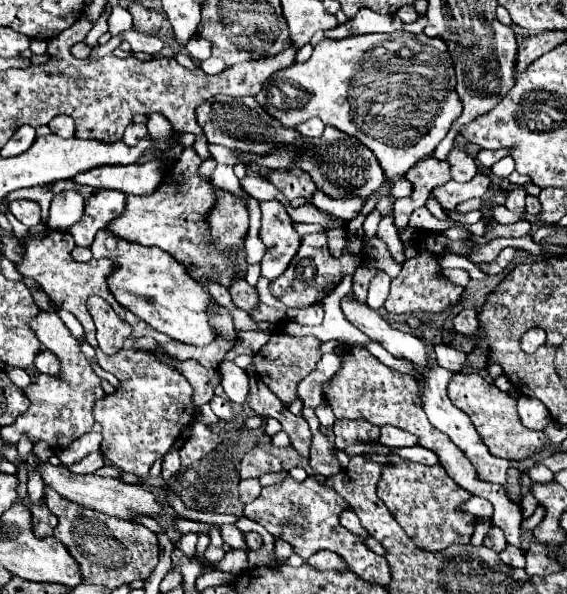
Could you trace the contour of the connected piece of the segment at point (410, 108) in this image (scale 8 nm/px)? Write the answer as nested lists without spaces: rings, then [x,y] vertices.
[[[406,31],[396,33],[372,33],[354,35],[348,39],[322,39],[312,57],[306,63],[294,63],[288,69],[276,71],[256,95],[256,101],[274,117],[284,123],[284,127],[296,127],[310,117],[320,117],[324,125],[332,125],[360,143],[364,143],[380,161],[386,183],[392,181],[392,197],[408,197],[412,193],[412,183],[404,173],[422,157],[430,155],[436,145],[446,137],[450,125],[460,117],[462,103],[456,93],[454,63],[448,53],[444,39],[426,37],[424,33],[412,35]]]

